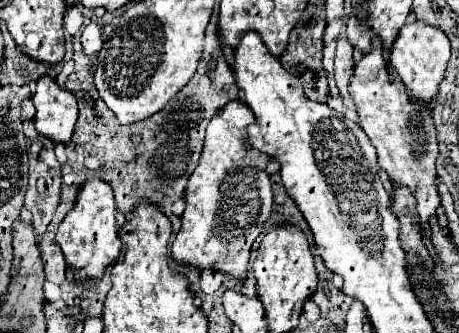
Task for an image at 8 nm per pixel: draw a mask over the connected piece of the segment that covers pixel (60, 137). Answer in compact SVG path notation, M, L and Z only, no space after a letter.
M43 76L37 82L37 92L33 96L35 104L35 128L41 136L49 138L55 144L69 144L71 136L75 132L75 122L77 122L77 102L75 96L67 88L59 88L57 82L53 82L49 76Z

